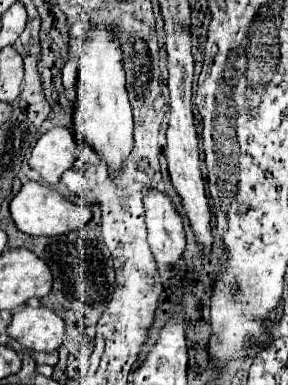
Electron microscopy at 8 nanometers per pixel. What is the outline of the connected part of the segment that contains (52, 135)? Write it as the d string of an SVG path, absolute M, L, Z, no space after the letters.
M53 127L39 137L37 145L31 151L29 165L31 169L39 171L49 185L55 185L59 183L63 171L67 171L73 165L75 147L77 145L69 129Z

